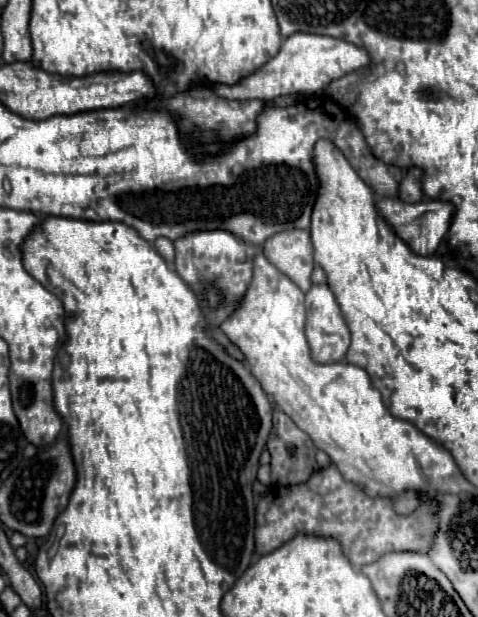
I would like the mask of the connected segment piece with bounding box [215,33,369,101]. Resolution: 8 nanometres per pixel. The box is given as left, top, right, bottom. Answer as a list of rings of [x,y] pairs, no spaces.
[[[293,33],[281,45],[281,51],[259,71],[235,85],[217,85],[217,95],[225,99],[261,99],[271,101],[279,95],[313,95],[321,93],[331,81],[369,65],[369,53],[345,39],[313,33]]]

